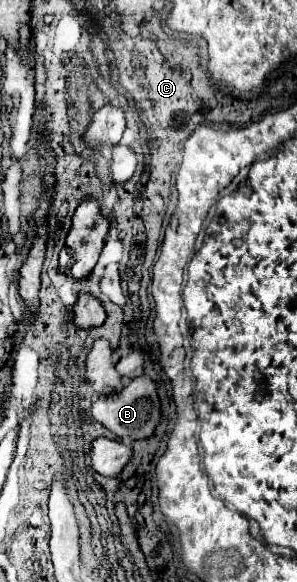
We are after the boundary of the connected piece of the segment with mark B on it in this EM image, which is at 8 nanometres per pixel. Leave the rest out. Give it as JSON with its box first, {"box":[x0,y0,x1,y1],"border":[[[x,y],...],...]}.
{"box":[91,375,161,441],"border":[[[147,375],[135,377],[123,391],[113,393],[113,395],[99,395],[93,401],[91,413],[97,423],[107,427],[121,441],[147,439],[155,433],[155,429],[161,421],[161,401],[159,401],[159,393],[157,393],[157,383]]]}

